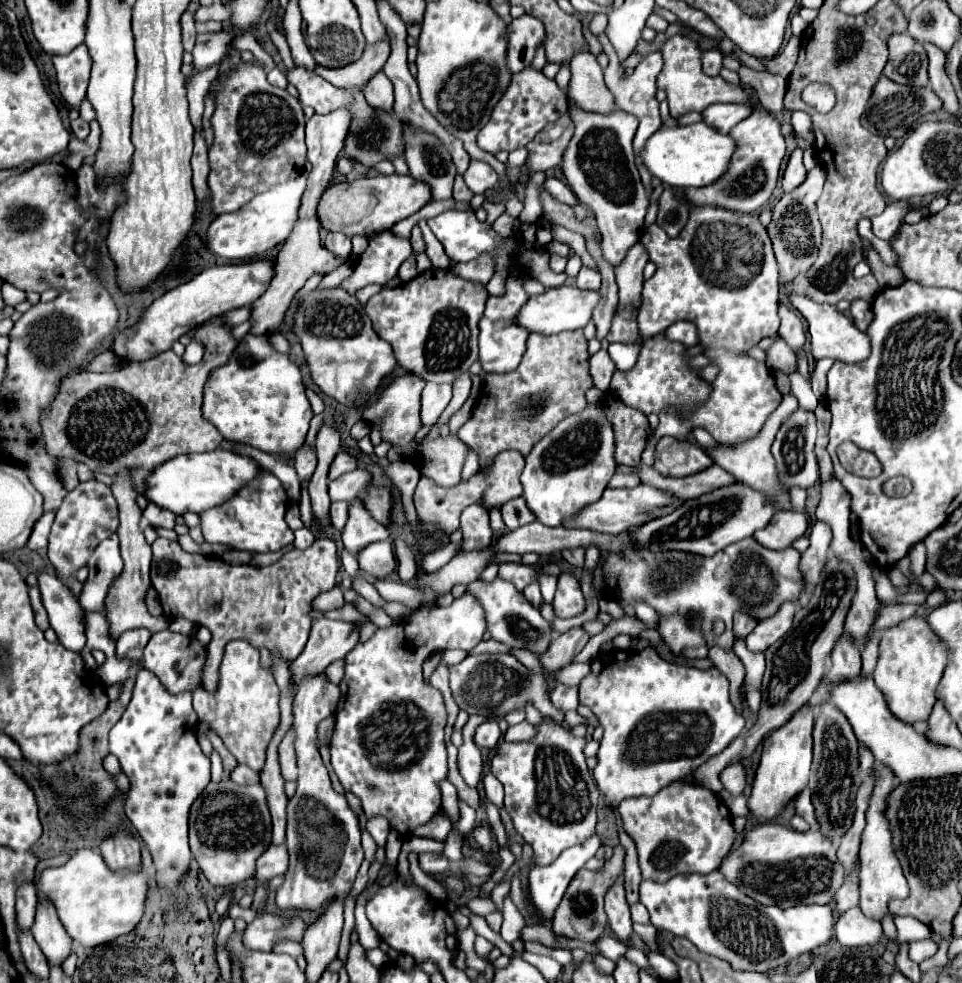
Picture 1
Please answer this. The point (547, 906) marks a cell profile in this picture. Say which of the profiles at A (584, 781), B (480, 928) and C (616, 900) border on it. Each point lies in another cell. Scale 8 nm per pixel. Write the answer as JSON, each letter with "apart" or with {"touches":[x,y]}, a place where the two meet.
{"A":{"touches":[564,851]},"B":"apart","C":"apart"}

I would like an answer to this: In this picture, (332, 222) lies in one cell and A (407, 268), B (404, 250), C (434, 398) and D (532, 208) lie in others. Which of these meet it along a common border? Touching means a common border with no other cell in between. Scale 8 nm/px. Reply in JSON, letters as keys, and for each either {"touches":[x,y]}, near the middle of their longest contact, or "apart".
{"A":"apart","B":{"touches":[380,231]},"C":"apart","D":"apart"}

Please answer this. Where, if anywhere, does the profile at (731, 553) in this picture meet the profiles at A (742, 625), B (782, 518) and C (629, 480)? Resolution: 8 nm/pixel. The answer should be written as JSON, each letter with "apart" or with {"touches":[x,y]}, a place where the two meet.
{"A":{"touches":[744,614]},"B":{"touches":[768,547]},"C":"apart"}

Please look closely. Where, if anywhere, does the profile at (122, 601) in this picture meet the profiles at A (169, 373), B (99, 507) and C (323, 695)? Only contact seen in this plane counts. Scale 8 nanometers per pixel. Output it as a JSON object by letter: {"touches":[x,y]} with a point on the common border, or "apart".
{"A":{"touches":[120,471]},"B":{"touches":[117,508]},"C":"apart"}

